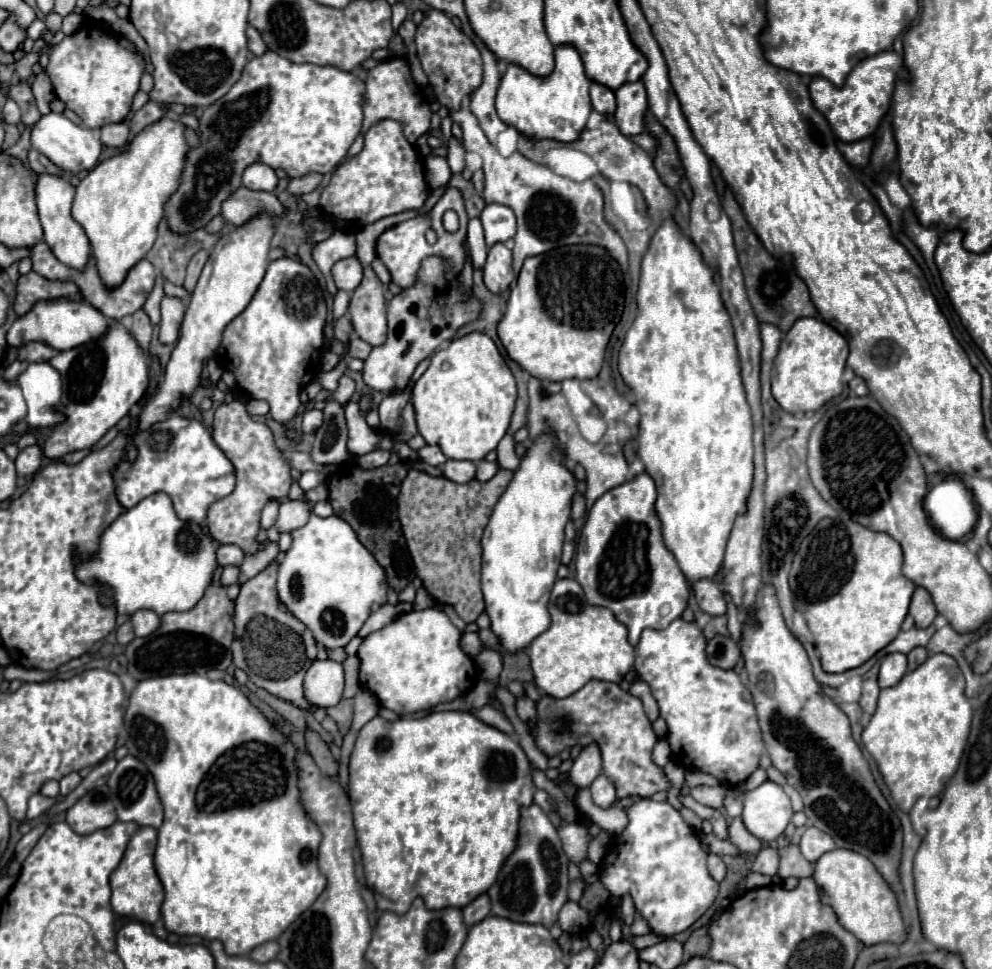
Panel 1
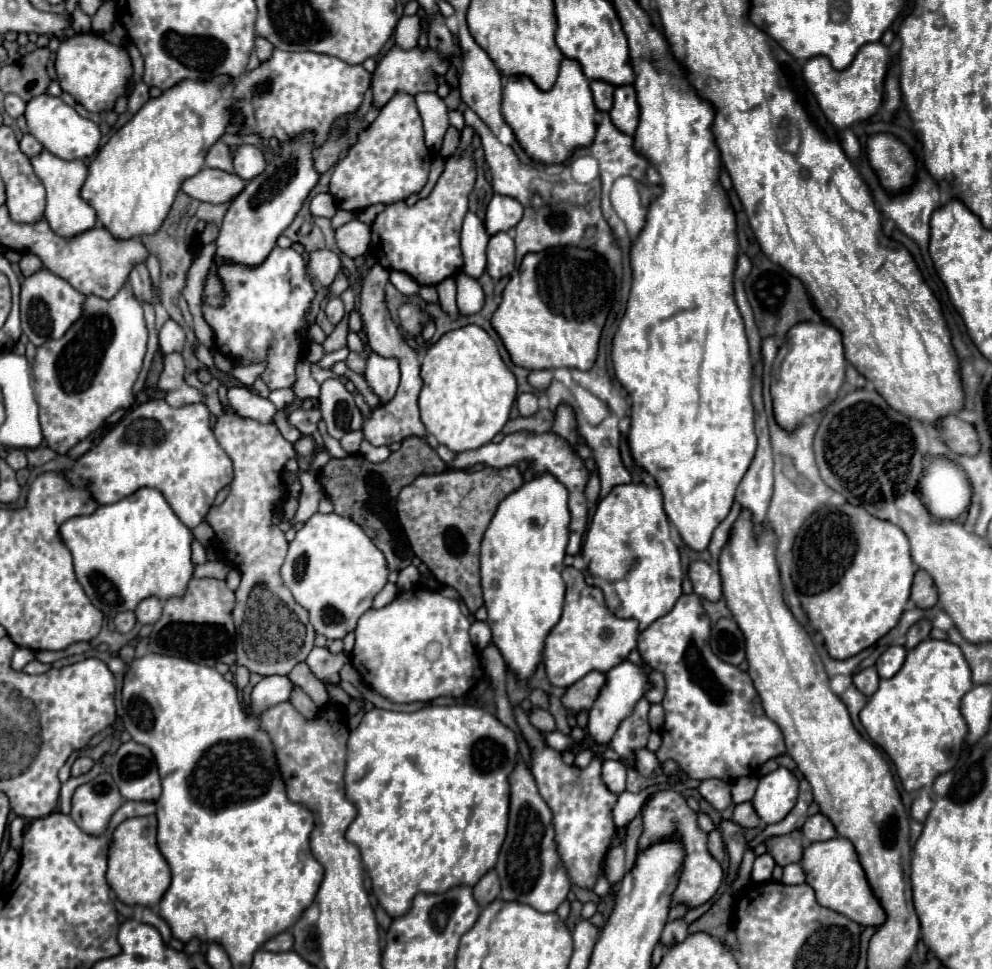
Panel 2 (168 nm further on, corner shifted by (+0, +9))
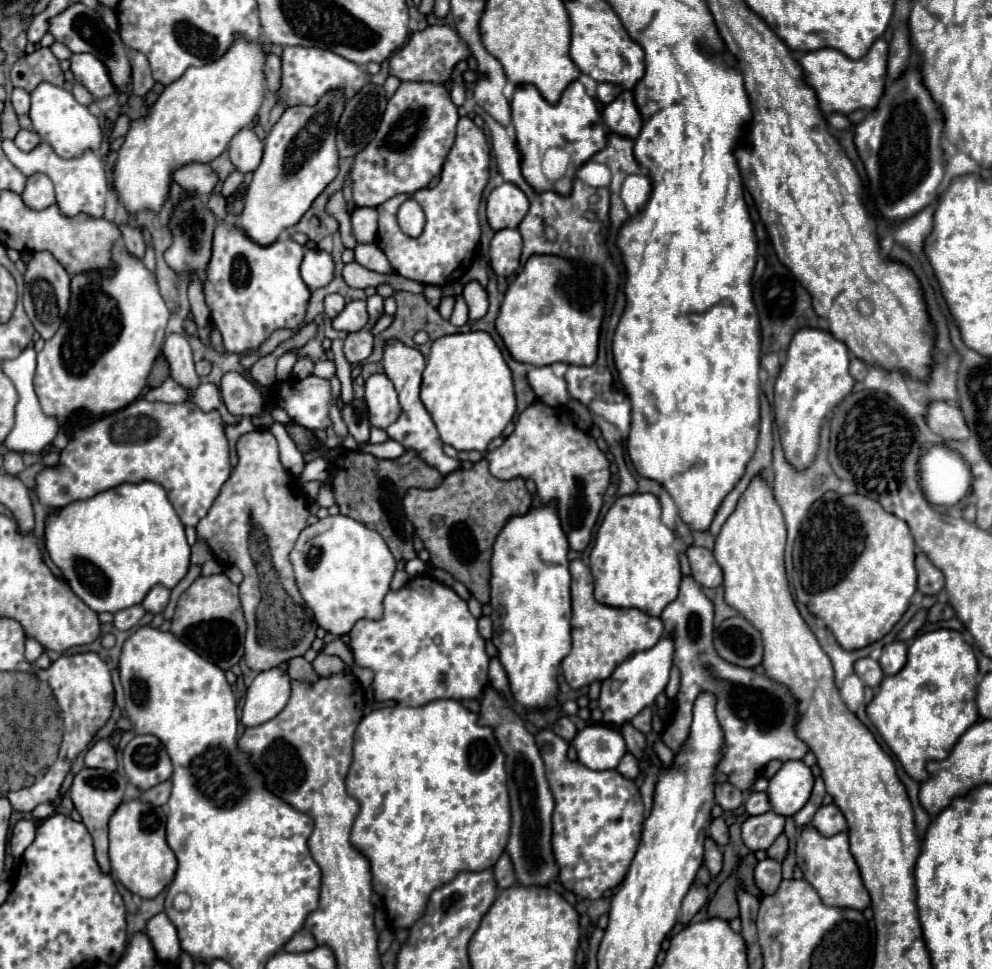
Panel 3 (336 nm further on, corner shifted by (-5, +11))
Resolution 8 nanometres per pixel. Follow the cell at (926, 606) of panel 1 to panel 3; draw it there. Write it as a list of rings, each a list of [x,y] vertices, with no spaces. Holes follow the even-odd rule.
[[[917,552],[917,558],[915,558],[915,568],[917,568],[917,574],[919,574],[919,584],[917,588],[927,594],[927,596],[935,596],[943,590],[945,586],[945,578],[943,578],[943,572],[939,568],[935,568],[931,564],[931,560],[923,554],[923,552]]]

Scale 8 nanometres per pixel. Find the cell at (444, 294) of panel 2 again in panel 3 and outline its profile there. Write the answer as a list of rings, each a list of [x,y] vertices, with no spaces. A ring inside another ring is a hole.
[[[455,296],[455,308],[453,308],[453,314],[451,314],[451,324],[455,324],[455,326],[463,326],[463,324],[467,324],[467,304],[465,304],[465,300],[463,300],[463,296]]]

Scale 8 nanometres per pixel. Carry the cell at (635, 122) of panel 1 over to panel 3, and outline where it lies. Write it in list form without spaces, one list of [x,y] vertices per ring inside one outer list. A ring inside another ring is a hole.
[[[621,92],[611,104],[607,104],[603,110],[603,120],[611,132],[619,132],[619,136],[635,140],[643,122],[635,108],[633,92]]]

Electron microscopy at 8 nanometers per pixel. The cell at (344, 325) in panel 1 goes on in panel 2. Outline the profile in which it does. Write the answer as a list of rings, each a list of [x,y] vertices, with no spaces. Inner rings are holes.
[[[330,298],[328,306],[326,306],[326,316],[334,326],[344,318],[344,304],[340,298]]]

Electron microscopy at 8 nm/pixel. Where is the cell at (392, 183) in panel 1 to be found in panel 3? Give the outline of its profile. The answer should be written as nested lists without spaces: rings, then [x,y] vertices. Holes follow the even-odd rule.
[[[401,82],[387,104],[375,138],[355,156],[351,170],[355,204],[379,206],[401,192],[413,194],[427,188],[427,184],[441,172],[443,162],[455,142],[457,120],[457,106],[451,102],[451,94],[445,84]],[[401,164],[407,164],[409,168],[407,178],[397,178],[395,174],[397,166]]]

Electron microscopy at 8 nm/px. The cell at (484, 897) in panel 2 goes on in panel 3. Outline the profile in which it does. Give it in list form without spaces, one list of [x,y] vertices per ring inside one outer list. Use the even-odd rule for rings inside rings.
[[[507,852],[495,864],[495,880],[497,880],[499,888],[509,888],[515,882],[515,870],[513,870],[513,864],[511,864],[511,858],[507,856]]]

